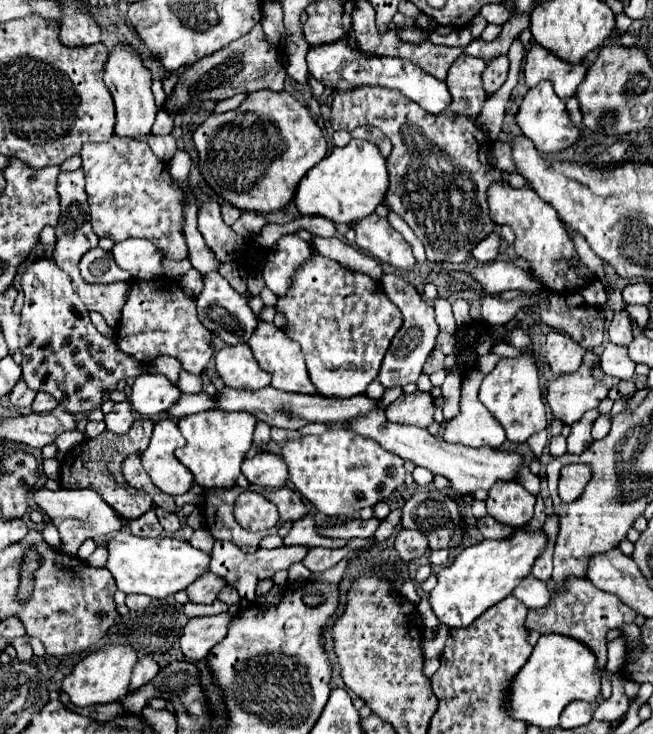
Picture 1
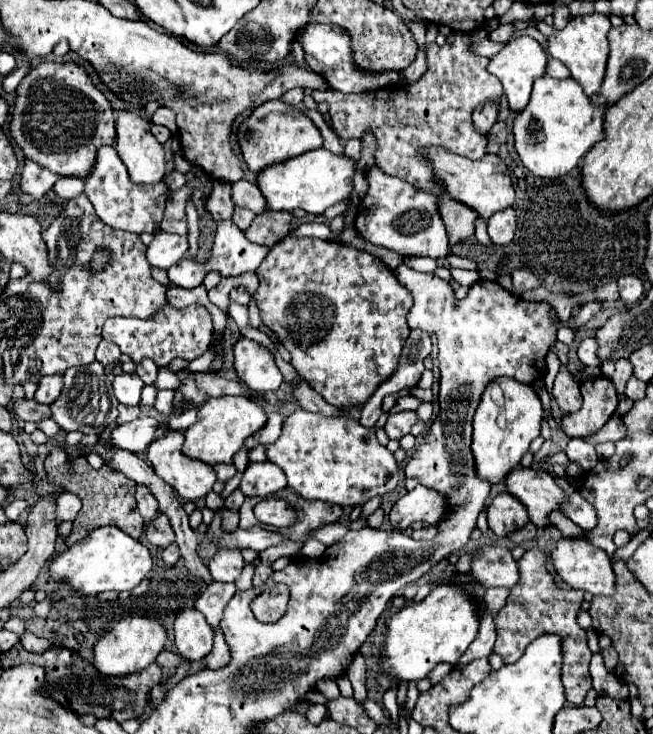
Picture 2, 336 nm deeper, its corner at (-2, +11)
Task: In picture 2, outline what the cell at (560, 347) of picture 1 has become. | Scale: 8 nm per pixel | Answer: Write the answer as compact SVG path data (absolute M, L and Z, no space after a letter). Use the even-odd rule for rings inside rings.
M561 365L555 381L553 381L553 395L561 411L577 411L581 407L581 393L579 393L579 383L573 379L569 369Z

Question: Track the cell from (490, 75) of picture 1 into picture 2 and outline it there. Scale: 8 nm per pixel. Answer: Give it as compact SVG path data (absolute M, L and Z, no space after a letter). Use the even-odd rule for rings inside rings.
M487 101L487 105L479 105L479 109L473 111L473 123L475 123L475 129L487 135L487 133L491 131L493 123L497 121L499 107L501 107L499 101Z

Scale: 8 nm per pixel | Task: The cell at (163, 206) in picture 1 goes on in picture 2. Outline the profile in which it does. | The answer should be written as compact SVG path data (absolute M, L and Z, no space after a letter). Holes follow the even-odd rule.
M109 145L99 149L95 165L91 167L91 173L83 177L85 181L85 195L93 203L99 219L113 227L113 229L123 229L123 231L133 231L133 233L155 233L159 229L159 221L163 219L163 209L165 201L169 195L169 189L165 183L155 183L155 185L135 185L131 183L131 177L119 159L117 151Z

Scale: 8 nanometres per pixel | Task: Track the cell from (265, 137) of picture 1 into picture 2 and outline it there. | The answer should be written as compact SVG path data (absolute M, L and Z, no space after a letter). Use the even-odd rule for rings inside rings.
M281 99L267 101L263 105L259 105L247 119L241 121L237 137L239 137L237 141L241 147L243 161L247 163L249 171L253 175L267 169L269 165L283 163L291 157L299 157L307 151L323 147L323 137L321 137L319 129L315 127L315 123L305 113L283 103Z

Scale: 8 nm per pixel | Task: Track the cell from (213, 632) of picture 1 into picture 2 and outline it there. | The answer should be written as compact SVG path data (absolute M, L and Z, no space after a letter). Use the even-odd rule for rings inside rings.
M185 609L175 619L175 645L183 659L199 661L213 649L215 633L197 609Z

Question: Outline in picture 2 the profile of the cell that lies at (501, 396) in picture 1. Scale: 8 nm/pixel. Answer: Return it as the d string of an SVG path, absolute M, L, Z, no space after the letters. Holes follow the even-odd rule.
M499 377L497 383L503 389L503 405L491 401L491 395L485 395L483 391L481 403L473 419L473 445L471 445L479 475L491 483L499 483L513 467L521 463L521 457L527 453L531 441L539 437L543 419L541 401L531 385L523 385L511 377Z

